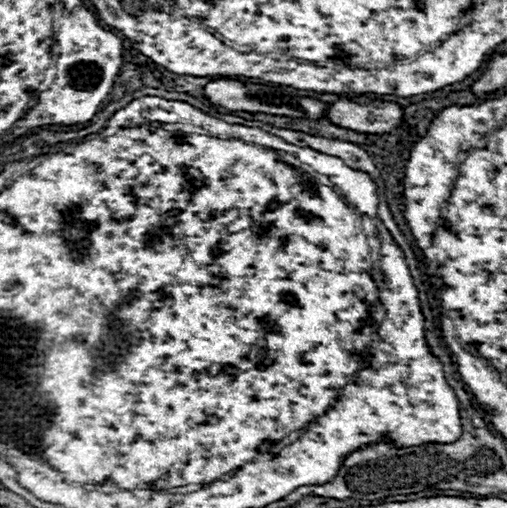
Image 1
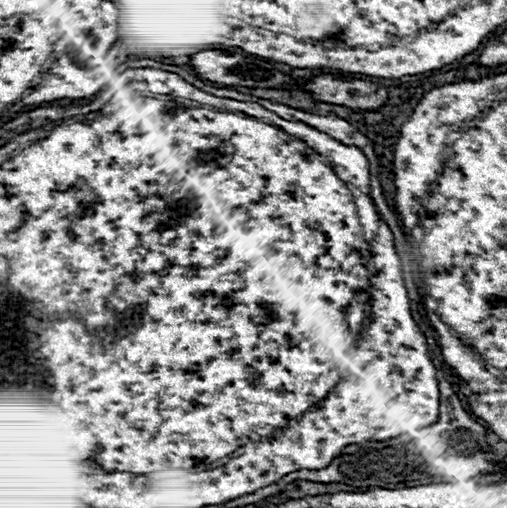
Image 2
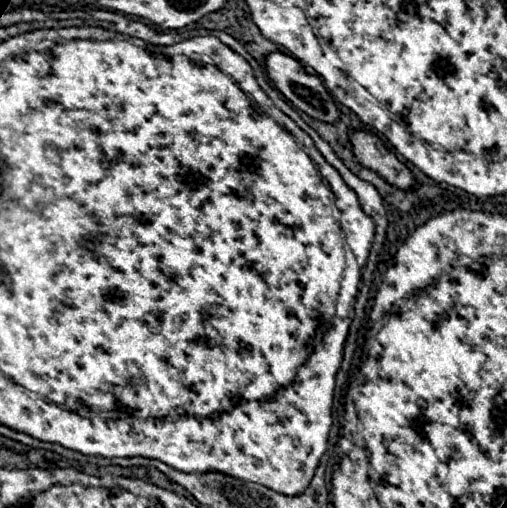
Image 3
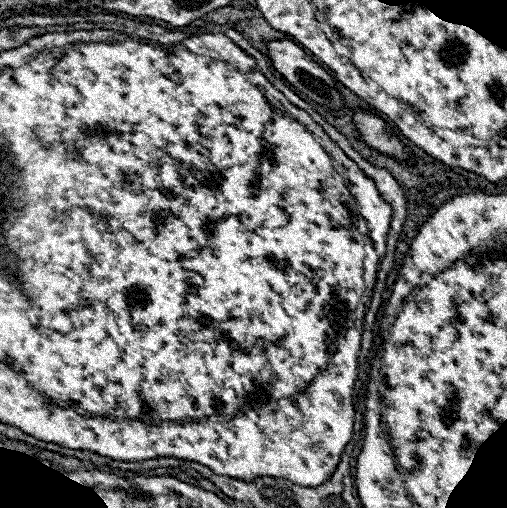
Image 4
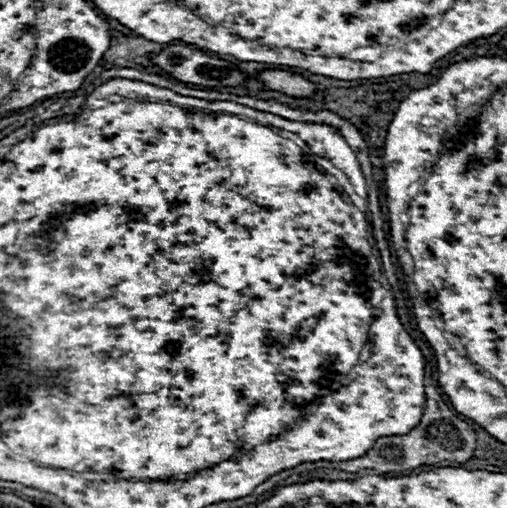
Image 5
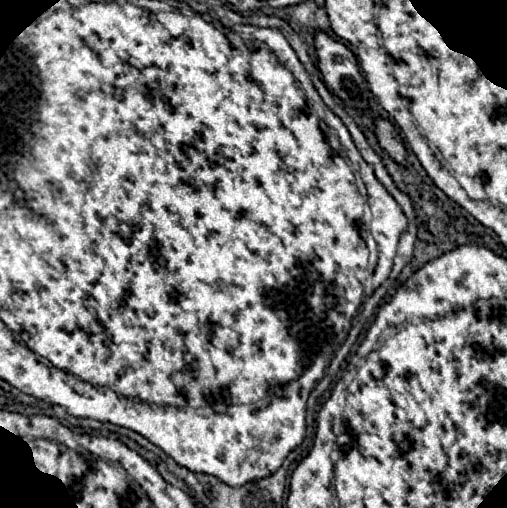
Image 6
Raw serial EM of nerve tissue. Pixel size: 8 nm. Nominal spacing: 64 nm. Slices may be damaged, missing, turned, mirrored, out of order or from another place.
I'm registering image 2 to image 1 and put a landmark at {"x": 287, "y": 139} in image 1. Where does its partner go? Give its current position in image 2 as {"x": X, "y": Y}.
{"x": 280, "y": 116}

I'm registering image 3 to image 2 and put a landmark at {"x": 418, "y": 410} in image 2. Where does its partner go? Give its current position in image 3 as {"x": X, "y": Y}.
{"x": 292, "y": 481}

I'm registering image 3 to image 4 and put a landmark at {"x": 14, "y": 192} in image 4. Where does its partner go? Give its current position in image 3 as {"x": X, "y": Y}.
{"x": 0, "y": 184}

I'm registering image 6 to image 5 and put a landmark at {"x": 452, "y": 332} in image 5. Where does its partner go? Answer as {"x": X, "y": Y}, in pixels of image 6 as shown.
{"x": 340, "y": 449}

